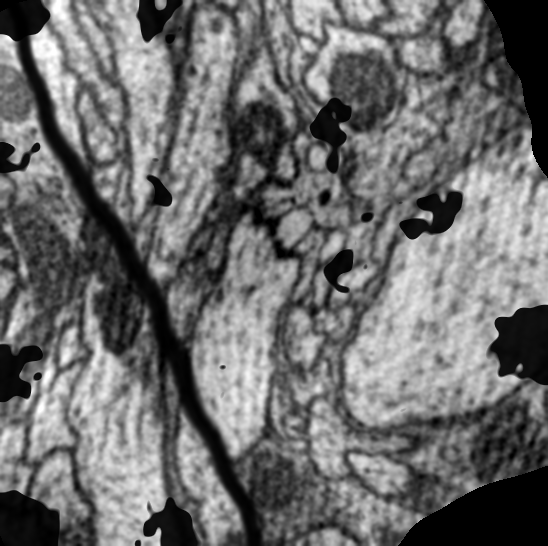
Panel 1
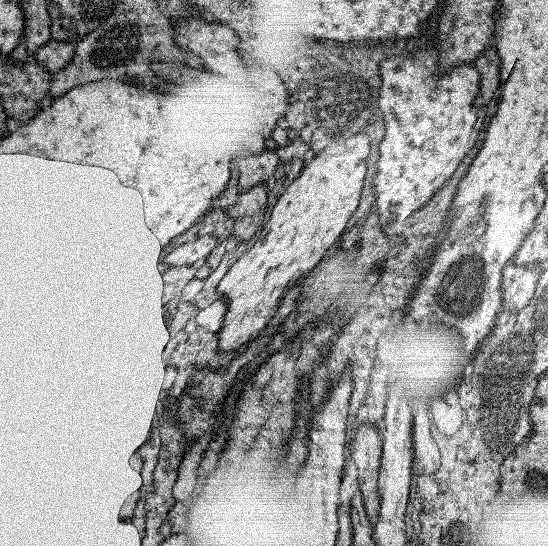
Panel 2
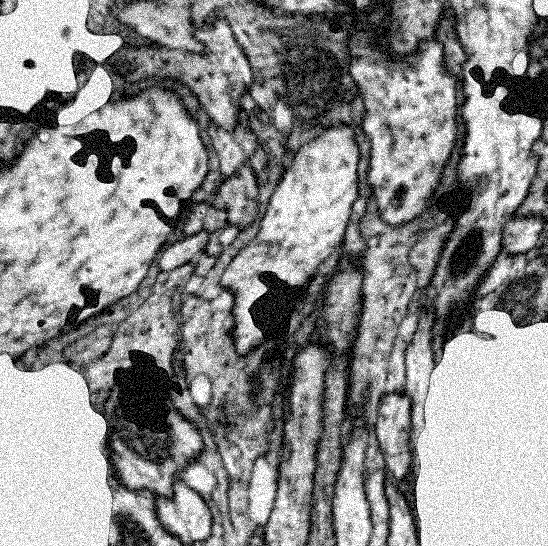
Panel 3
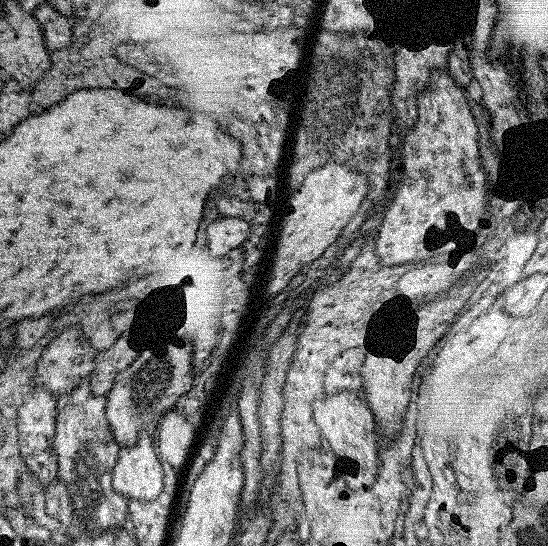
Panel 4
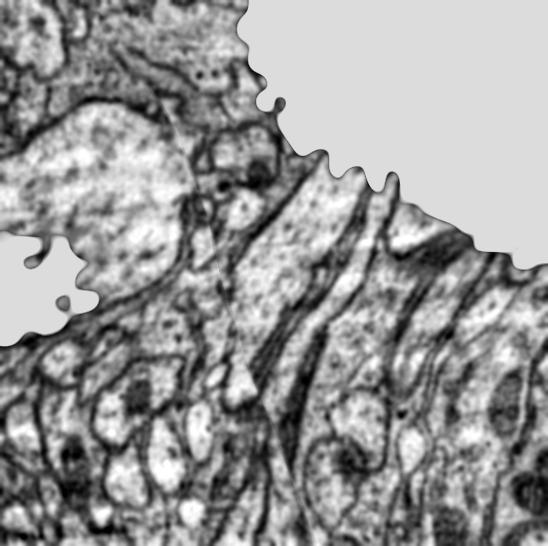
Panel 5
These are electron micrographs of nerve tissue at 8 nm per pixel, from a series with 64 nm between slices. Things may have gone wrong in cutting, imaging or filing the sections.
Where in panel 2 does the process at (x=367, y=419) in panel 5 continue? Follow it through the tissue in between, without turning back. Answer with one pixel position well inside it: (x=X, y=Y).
(x=367, y=453)

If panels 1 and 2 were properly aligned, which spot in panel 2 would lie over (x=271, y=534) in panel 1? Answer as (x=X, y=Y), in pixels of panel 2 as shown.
(x=370, y=49)

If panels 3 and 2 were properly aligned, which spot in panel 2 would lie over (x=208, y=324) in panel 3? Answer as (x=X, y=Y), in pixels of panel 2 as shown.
(x=198, y=332)

